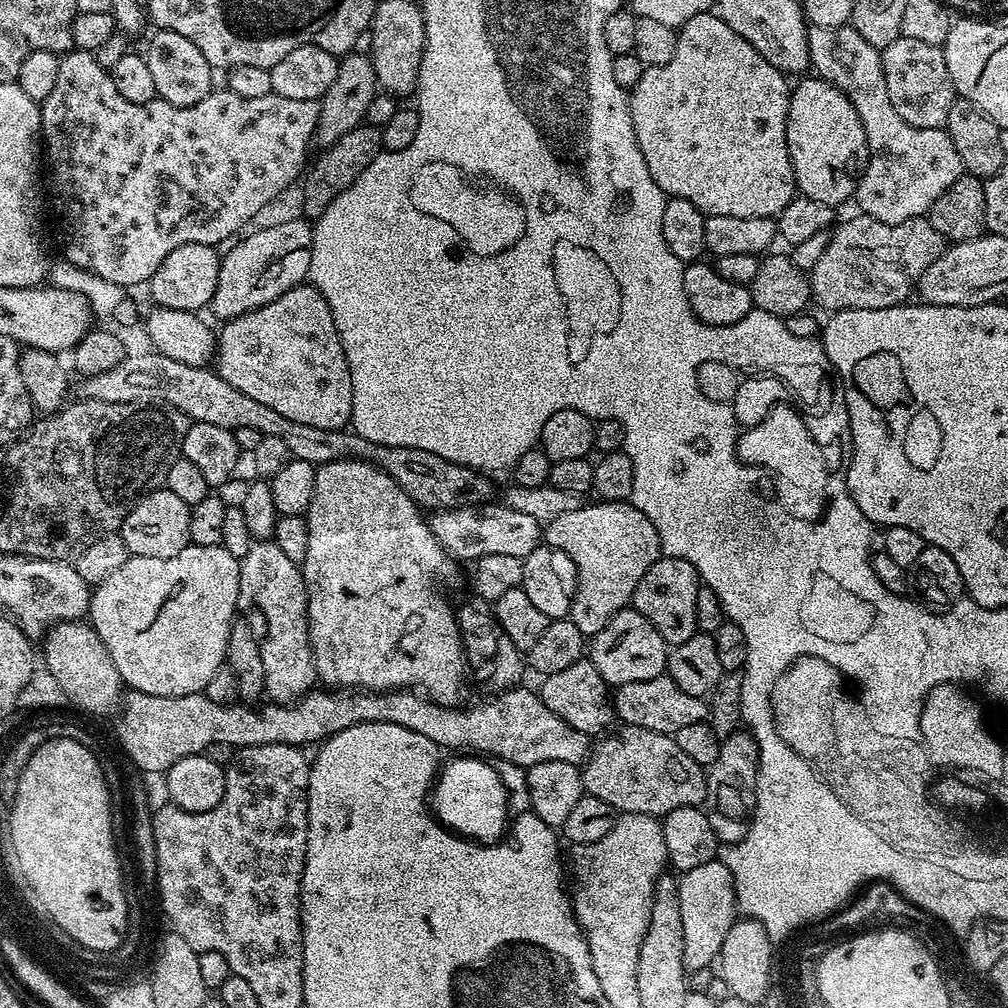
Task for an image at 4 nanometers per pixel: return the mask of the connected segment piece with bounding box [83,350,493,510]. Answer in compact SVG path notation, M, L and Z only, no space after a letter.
M155 350L147 351L141 356L125 355L124 361L114 366L114 370L87 377L83 381L83 395L89 400L101 400L111 404L165 404L186 414L189 421L210 422L213 426L233 430L247 426L249 430L258 430L258 434L263 436L282 438L291 459L317 466L339 460L364 460L394 478L394 482L402 486L405 494L424 510L487 504L493 499L492 484L488 481L491 479L475 468L451 464L446 462L446 458L438 458L438 454L430 454L426 450L375 444L351 430L318 430L318 426L290 422L290 418L282 418L282 414L277 414L272 407L254 402L254 398L242 394L242 390L234 390L234 386L230 386L230 382L226 382L211 367L186 366L186 362L174 362L174 358L166 358Z

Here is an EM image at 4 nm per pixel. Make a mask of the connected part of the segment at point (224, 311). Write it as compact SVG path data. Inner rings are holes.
M299 219L284 220L281 224L272 224L257 232L249 231L231 245L233 248L228 253L225 251L221 255L218 286L214 286L214 298L210 305L220 322L238 318L250 310L258 310L274 302L274 298L286 294L286 290L308 280L313 225L307 219Z

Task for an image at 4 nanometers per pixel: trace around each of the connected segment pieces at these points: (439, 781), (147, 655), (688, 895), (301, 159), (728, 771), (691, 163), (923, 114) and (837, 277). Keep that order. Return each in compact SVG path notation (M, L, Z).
M456 758L439 769L434 781L434 815L445 828L481 844L499 841L510 824L508 791L495 767L484 758Z
M189 543L174 558L142 558L141 556L129 555L127 562L116 573L110 574L103 582L95 585L92 593L92 604L88 607L88 616L92 629L102 638L106 650L110 650L110 658L114 658L114 666L118 666L118 674L121 681L133 692L145 692L146 694L162 694L163 696L185 696L195 692L203 692L206 682L214 678L218 669L225 667L226 642L230 638L230 630L238 616L236 603L238 594L238 582L240 581L240 561L230 554L221 545L198 546Z
M717 858L679 877L678 907L682 910L682 966L685 973L700 972L717 963L726 934L737 921L736 888L730 870Z
M79 50L67 53L58 66L58 79L54 81L54 90L50 90L50 98L46 98L40 104L40 130L46 156L48 152L46 172L47 176L49 172L48 184L52 187L52 204L56 207L61 222L64 223L65 234L72 236L72 240L64 244L63 259L69 260L74 266L85 268L87 272L98 274L98 278L106 278L106 282L114 282L119 288L131 290L135 284L147 285L154 270L162 266L162 258L166 258L170 250L178 250L178 246L187 244L220 246L223 240L231 241L233 237L243 233L249 227L247 224L271 200L278 199L296 179L296 183L301 179L310 160L308 147L313 147L319 117L320 105L314 100L273 95L262 98L242 98L242 94L234 94L227 90L221 92L213 90L206 98L202 98L202 102L181 108L159 98L145 104L129 102L127 98L122 98L122 94L118 94L112 81L111 71L102 67L93 53Z
M738 730L720 742L718 758L714 758L706 776L708 789L702 807L721 845L731 846L746 838L756 809L756 776L759 765L758 746L751 732Z
M709 10L694 14L685 24L680 25L676 34L674 56L670 62L653 68L645 67L642 78L638 78L638 86L628 92L628 109L630 122L634 126L634 138L638 138L638 146L642 150L642 158L646 158L646 170L650 170L650 178L658 182L658 186L668 198L686 198L686 202L694 202L698 210L709 216L733 216L734 218L758 218L759 216L777 217L797 195L796 179L790 162L790 154L786 146L786 118L788 117L788 97L790 84L787 84L785 73L779 72L742 34L730 30L730 26L715 11Z
M900 35L890 42L890 46L882 49L880 57L882 70L886 74L886 91L890 93L890 102L894 110L898 110L899 116L910 122L910 126L944 128L957 94L946 66L943 47L930 46L930 42Z
M863 214L855 215L845 224L835 225L826 250L822 250L822 258L818 258L810 270L812 300L828 314L851 308L894 308L907 301L913 295L920 275L944 253L946 247L944 236L938 234L924 216L887 224Z

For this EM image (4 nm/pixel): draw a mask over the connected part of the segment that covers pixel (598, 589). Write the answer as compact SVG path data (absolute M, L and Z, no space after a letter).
M605 500L603 502L586 502L578 510L561 514L553 521L545 523L542 528L542 540L547 547L562 550L562 554L570 554L570 562L576 567L576 593L572 599L572 611L570 618L578 630L582 630L585 638L591 638L614 618L623 608L632 603L632 595L642 582L642 574L654 566L654 562L660 559L660 539L658 530L654 530L654 522L642 514L631 502L623 500Z

